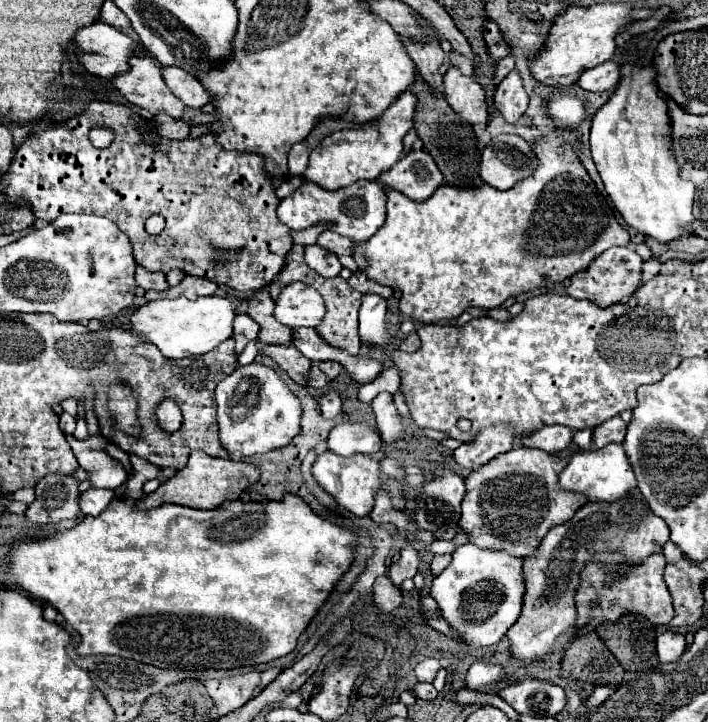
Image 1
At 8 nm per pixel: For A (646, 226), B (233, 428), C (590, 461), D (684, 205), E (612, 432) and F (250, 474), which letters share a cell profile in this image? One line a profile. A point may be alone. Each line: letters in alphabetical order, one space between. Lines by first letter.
A D
B
C
E
F

